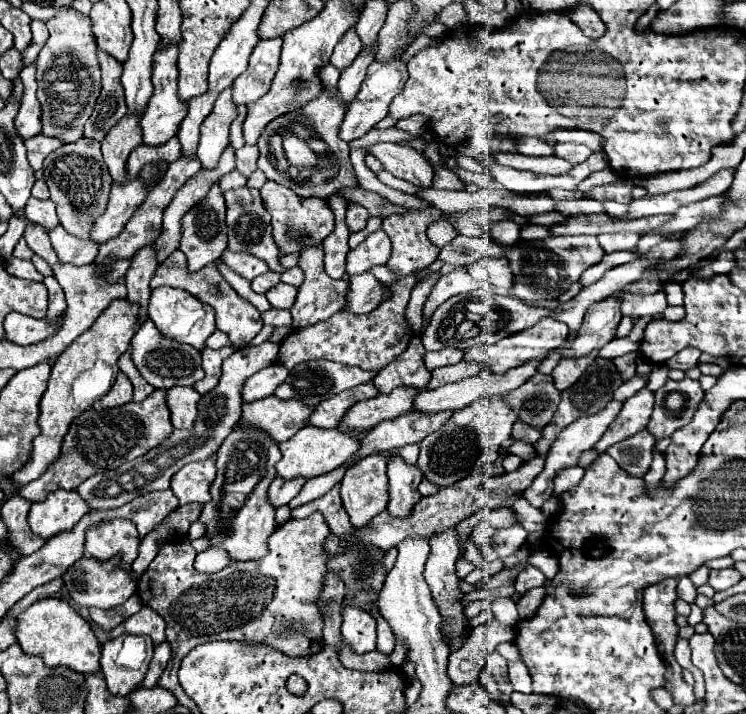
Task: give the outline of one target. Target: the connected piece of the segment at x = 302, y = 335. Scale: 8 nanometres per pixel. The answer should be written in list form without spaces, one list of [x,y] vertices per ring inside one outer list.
[[[408,275],[400,279],[398,283],[392,283],[392,297],[388,301],[382,301],[372,313],[364,315],[352,315],[348,311],[340,311],[332,315],[328,321],[322,321],[318,325],[292,331],[282,343],[280,343],[280,363],[288,370],[294,365],[310,359],[330,359],[344,365],[356,365],[368,371],[380,371],[388,363],[392,363],[404,349],[408,347],[408,341],[412,339],[412,329],[408,327],[404,319],[404,309],[410,299],[410,291],[416,285],[416,275]]]

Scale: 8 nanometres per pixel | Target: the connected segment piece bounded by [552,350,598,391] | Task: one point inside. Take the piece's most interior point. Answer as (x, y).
(567, 372)

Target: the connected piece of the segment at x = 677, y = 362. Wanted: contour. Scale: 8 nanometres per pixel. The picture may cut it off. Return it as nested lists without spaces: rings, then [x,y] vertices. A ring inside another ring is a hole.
[[[688,347],[688,349],[682,349],[680,353],[676,353],[672,359],[668,359],[666,365],[670,369],[682,369],[682,371],[686,371],[686,369],[698,365],[698,357],[700,357],[700,351]]]

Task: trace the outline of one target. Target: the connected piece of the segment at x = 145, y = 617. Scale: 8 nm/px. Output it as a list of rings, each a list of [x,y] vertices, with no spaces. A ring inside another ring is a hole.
[[[142,607],[136,615],[128,617],[124,623],[116,625],[108,633],[108,637],[114,639],[118,635],[148,635],[154,645],[160,645],[166,639],[164,629],[166,629],[164,619],[156,611],[152,611],[150,607]]]

